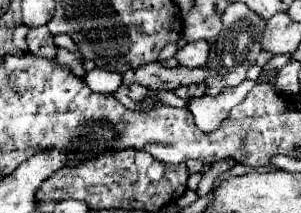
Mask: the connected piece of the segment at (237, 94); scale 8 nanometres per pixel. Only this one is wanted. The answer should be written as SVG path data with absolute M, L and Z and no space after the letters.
M246 80L244 84L236 86L236 88L230 88L230 90L224 90L222 94L218 94L216 98L208 98L208 96L202 96L198 100L190 100L188 104L188 110L194 114L194 122L200 130L204 132L212 132L220 126L220 122L224 122L224 118L228 118L230 110L240 104L246 94L256 86L256 82L250 82Z

